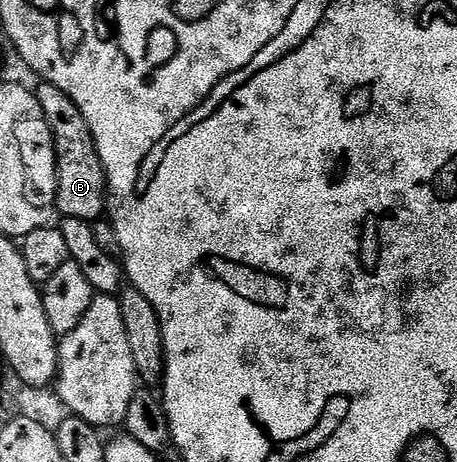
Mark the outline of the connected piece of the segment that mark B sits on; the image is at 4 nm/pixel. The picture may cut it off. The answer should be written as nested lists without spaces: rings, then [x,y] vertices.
[[[40,81],[38,85],[37,97],[41,112],[45,112],[45,120],[55,141],[55,210],[61,212],[63,218],[95,223],[104,217],[107,210],[107,174],[95,147],[93,132],[89,132],[89,124],[85,124],[81,108],[77,108],[77,104],[73,104],[73,100],[69,100],[61,88],[45,81]]]

